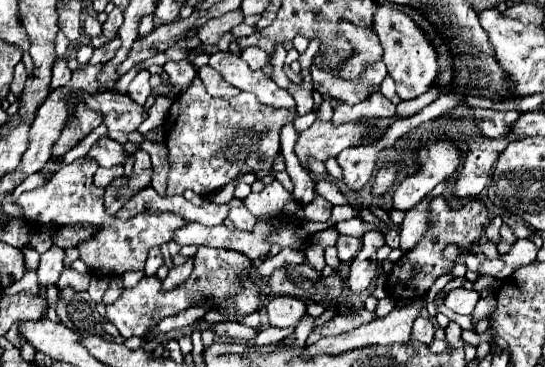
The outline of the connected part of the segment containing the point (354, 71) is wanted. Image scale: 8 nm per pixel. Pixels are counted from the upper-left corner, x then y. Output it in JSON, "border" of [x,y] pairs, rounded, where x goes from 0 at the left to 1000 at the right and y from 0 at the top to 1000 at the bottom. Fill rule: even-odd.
{"border":[[[635,52],[620,57],[620,101],[635,106],[646,128],[642,155],[624,161],[617,183],[609,183],[594,155],[591,139],[583,139],[572,161],[572,172],[624,215],[653,221],[668,204],[668,193],[686,177],[690,166],[701,166],[701,123],[683,74],[657,74]]]}

